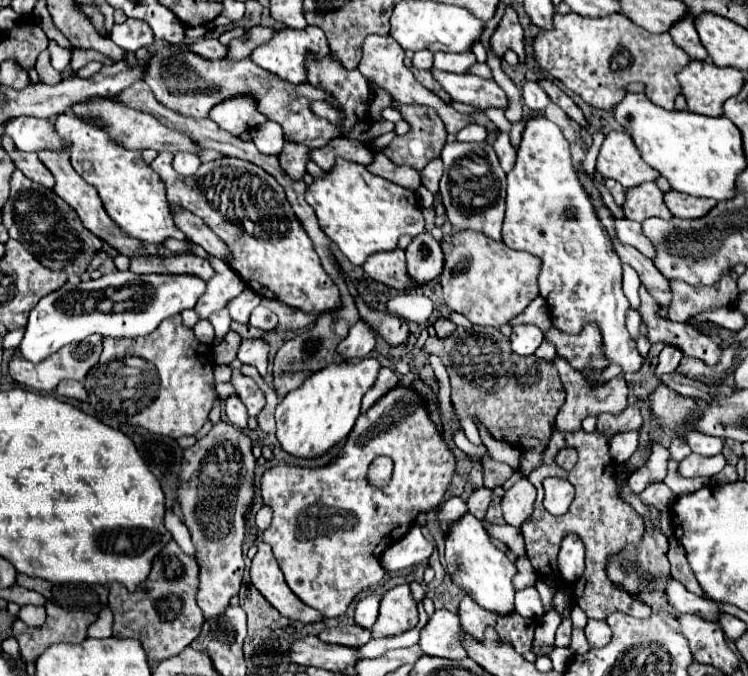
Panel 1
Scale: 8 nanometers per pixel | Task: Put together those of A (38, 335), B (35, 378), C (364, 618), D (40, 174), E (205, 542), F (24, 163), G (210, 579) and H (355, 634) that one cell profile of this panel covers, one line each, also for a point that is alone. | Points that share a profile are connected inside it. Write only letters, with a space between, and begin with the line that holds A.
A
B
C
D F
E G
H

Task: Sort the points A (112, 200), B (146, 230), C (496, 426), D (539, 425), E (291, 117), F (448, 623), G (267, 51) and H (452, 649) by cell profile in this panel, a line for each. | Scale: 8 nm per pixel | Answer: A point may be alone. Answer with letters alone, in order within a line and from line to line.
A B
C D
E
F H
G

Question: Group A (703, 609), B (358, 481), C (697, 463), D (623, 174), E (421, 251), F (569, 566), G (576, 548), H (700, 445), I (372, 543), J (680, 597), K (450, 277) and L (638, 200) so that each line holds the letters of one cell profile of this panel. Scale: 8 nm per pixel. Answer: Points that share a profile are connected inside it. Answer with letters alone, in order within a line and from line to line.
A J
B I
C
D
E
F G
H
K
L

